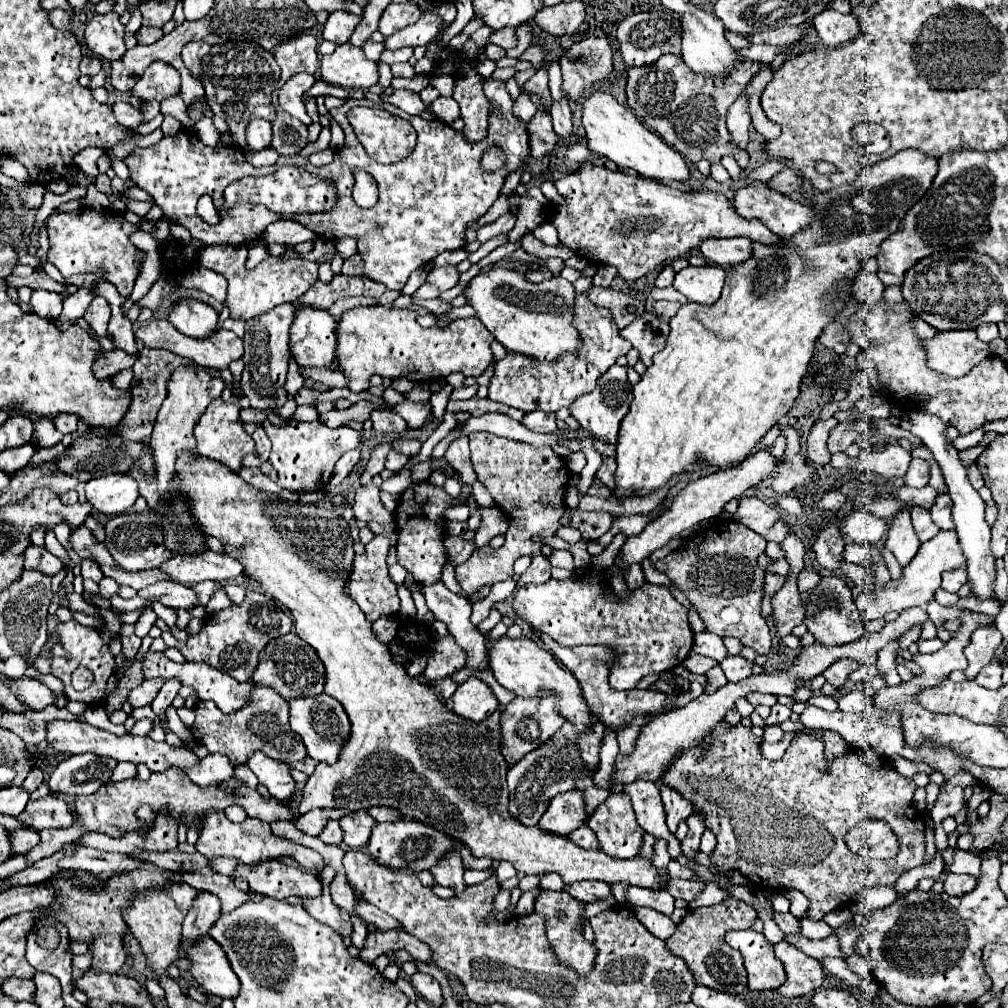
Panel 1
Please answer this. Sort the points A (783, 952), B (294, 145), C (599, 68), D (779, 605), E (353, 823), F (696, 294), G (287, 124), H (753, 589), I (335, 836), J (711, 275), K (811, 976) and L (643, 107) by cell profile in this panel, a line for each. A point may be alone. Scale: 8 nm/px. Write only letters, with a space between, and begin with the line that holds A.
A K
B G
C
D
E
F J
H
I
L

